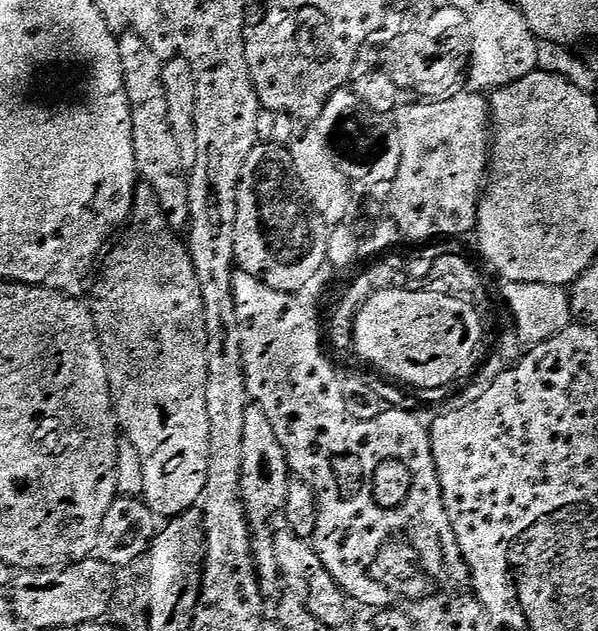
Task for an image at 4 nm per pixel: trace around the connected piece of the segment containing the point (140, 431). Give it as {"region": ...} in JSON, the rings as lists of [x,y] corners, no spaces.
{"region":[[[140,184],[136,188],[136,199],[132,201],[132,216],[130,227],[132,231],[128,234],[124,246],[113,245],[107,255],[108,263],[104,266],[104,275],[95,283],[91,291],[90,309],[92,318],[96,322],[96,332],[100,336],[100,345],[104,347],[104,358],[108,362],[108,383],[112,389],[112,409],[116,411],[116,421],[123,437],[129,438],[138,448],[138,456],[142,456],[142,472],[144,473],[145,502],[153,512],[161,519],[167,520],[184,514],[193,509],[201,501],[203,489],[206,488],[207,470],[210,464],[210,416],[206,410],[206,376],[208,375],[208,337],[204,327],[204,305],[202,304],[202,292],[198,284],[196,269],[192,263],[192,256],[188,253],[187,245],[175,238],[173,227],[168,224],[168,217],[164,215],[164,209],[160,207],[158,196],[154,188]]]}

